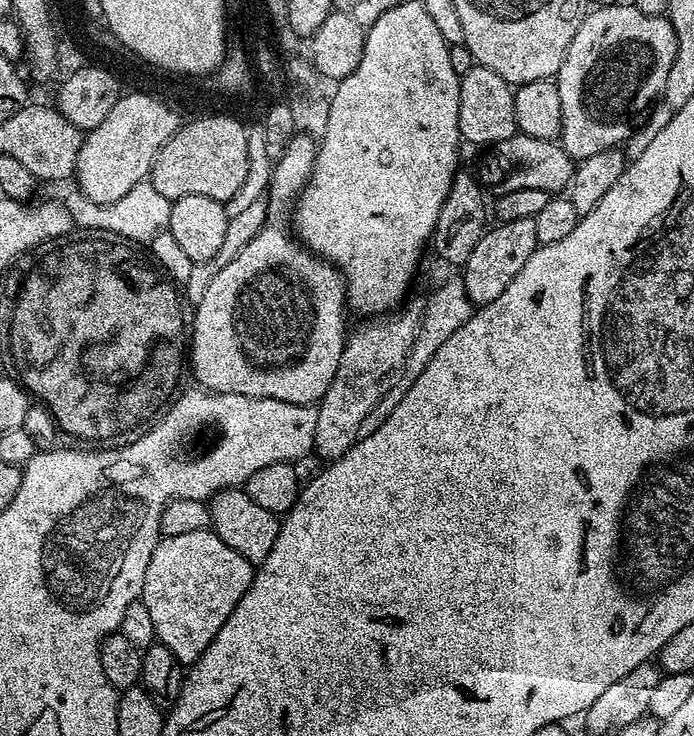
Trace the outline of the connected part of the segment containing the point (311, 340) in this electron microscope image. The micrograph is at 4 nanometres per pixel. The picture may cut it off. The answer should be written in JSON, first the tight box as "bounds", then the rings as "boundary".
{"bounds":[190,222,346,405],"boundary":[[[275,222],[265,224],[263,230],[249,244],[242,246],[242,254],[228,263],[210,282],[206,294],[202,294],[202,302],[196,305],[193,318],[190,343],[190,368],[196,371],[195,383],[209,392],[233,392],[243,396],[273,396],[276,400],[285,400],[291,404],[315,405],[330,390],[330,382],[334,382],[334,374],[338,370],[338,362],[342,358],[342,350],[346,343],[344,332],[344,312],[346,313],[346,293],[344,278],[327,260],[316,257],[308,251],[287,227],[279,228]]]}

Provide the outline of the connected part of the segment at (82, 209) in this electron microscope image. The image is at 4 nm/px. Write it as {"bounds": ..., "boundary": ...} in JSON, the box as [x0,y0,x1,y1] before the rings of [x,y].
{"bounds":[62,181,172,244],"boundary":[[[149,181],[138,183],[137,186],[131,188],[129,193],[124,194],[122,198],[112,204],[94,203],[92,199],[86,198],[81,194],[79,189],[70,188],[64,197],[62,203],[72,218],[73,225],[79,229],[88,232],[110,233],[119,239],[139,244],[151,243],[153,237],[161,231],[165,231],[170,220],[170,210],[172,203],[159,194],[158,190],[154,190]]]}

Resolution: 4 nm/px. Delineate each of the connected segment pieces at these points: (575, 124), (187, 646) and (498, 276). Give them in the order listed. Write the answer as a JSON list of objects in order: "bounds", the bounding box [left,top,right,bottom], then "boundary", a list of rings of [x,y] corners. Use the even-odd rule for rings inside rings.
[{"bounds":[554,2,676,162],"boundary":[[[632,2],[608,4],[605,8],[593,7],[582,26],[578,26],[578,34],[574,34],[574,42],[570,42],[566,58],[554,77],[558,98],[562,98],[562,126],[558,140],[566,154],[579,162],[590,158],[590,154],[623,145],[630,135],[629,129],[616,127],[627,120],[635,121],[657,103],[666,86],[666,74],[670,74],[670,66],[674,66],[675,53],[676,35],[671,22],[664,16],[642,14],[642,10],[638,10]]]},{"bounds":[140,528,254,665],"boundary":[[[208,528],[194,530],[194,534],[164,536],[156,543],[154,554],[150,554],[150,566],[146,566],[146,578],[140,591],[140,600],[146,610],[150,610],[150,619],[154,622],[156,640],[165,644],[181,665],[195,664],[210,642],[214,642],[218,630],[222,630],[226,618],[230,618],[234,606],[238,606],[242,594],[246,594],[253,571],[254,565],[249,560],[242,558],[238,550],[230,550],[230,546]]]},{"bounds":[462,218,538,306],"boundary":[[[532,218],[505,220],[495,226],[485,231],[478,246],[474,246],[474,250],[470,253],[470,258],[462,265],[466,294],[474,306],[494,302],[494,298],[498,298],[498,294],[502,294],[502,290],[506,290],[506,286],[514,282],[514,274],[518,274],[518,270],[526,266],[530,254],[534,254],[538,247]]]}]

